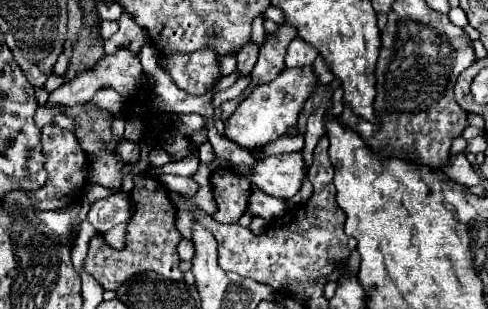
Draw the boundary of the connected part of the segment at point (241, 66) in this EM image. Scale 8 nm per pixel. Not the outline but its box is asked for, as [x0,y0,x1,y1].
[236,41,258,75]

